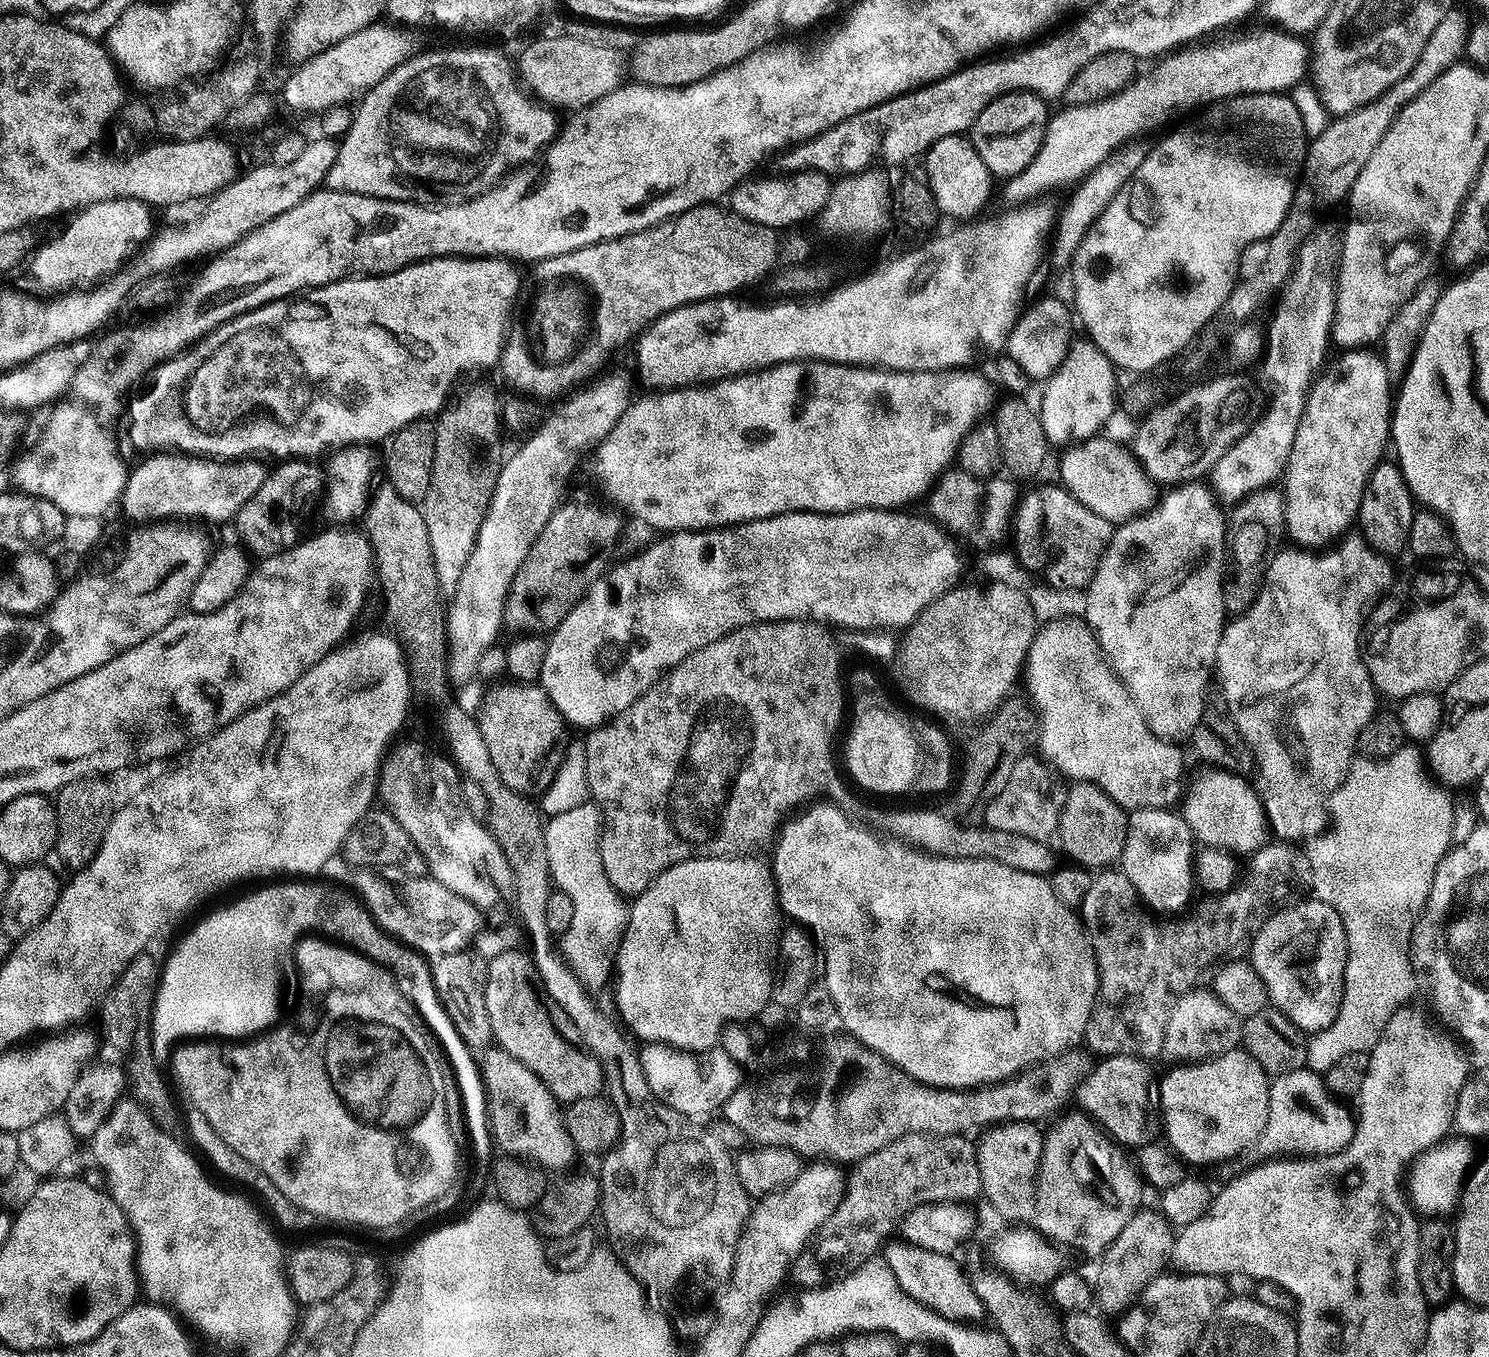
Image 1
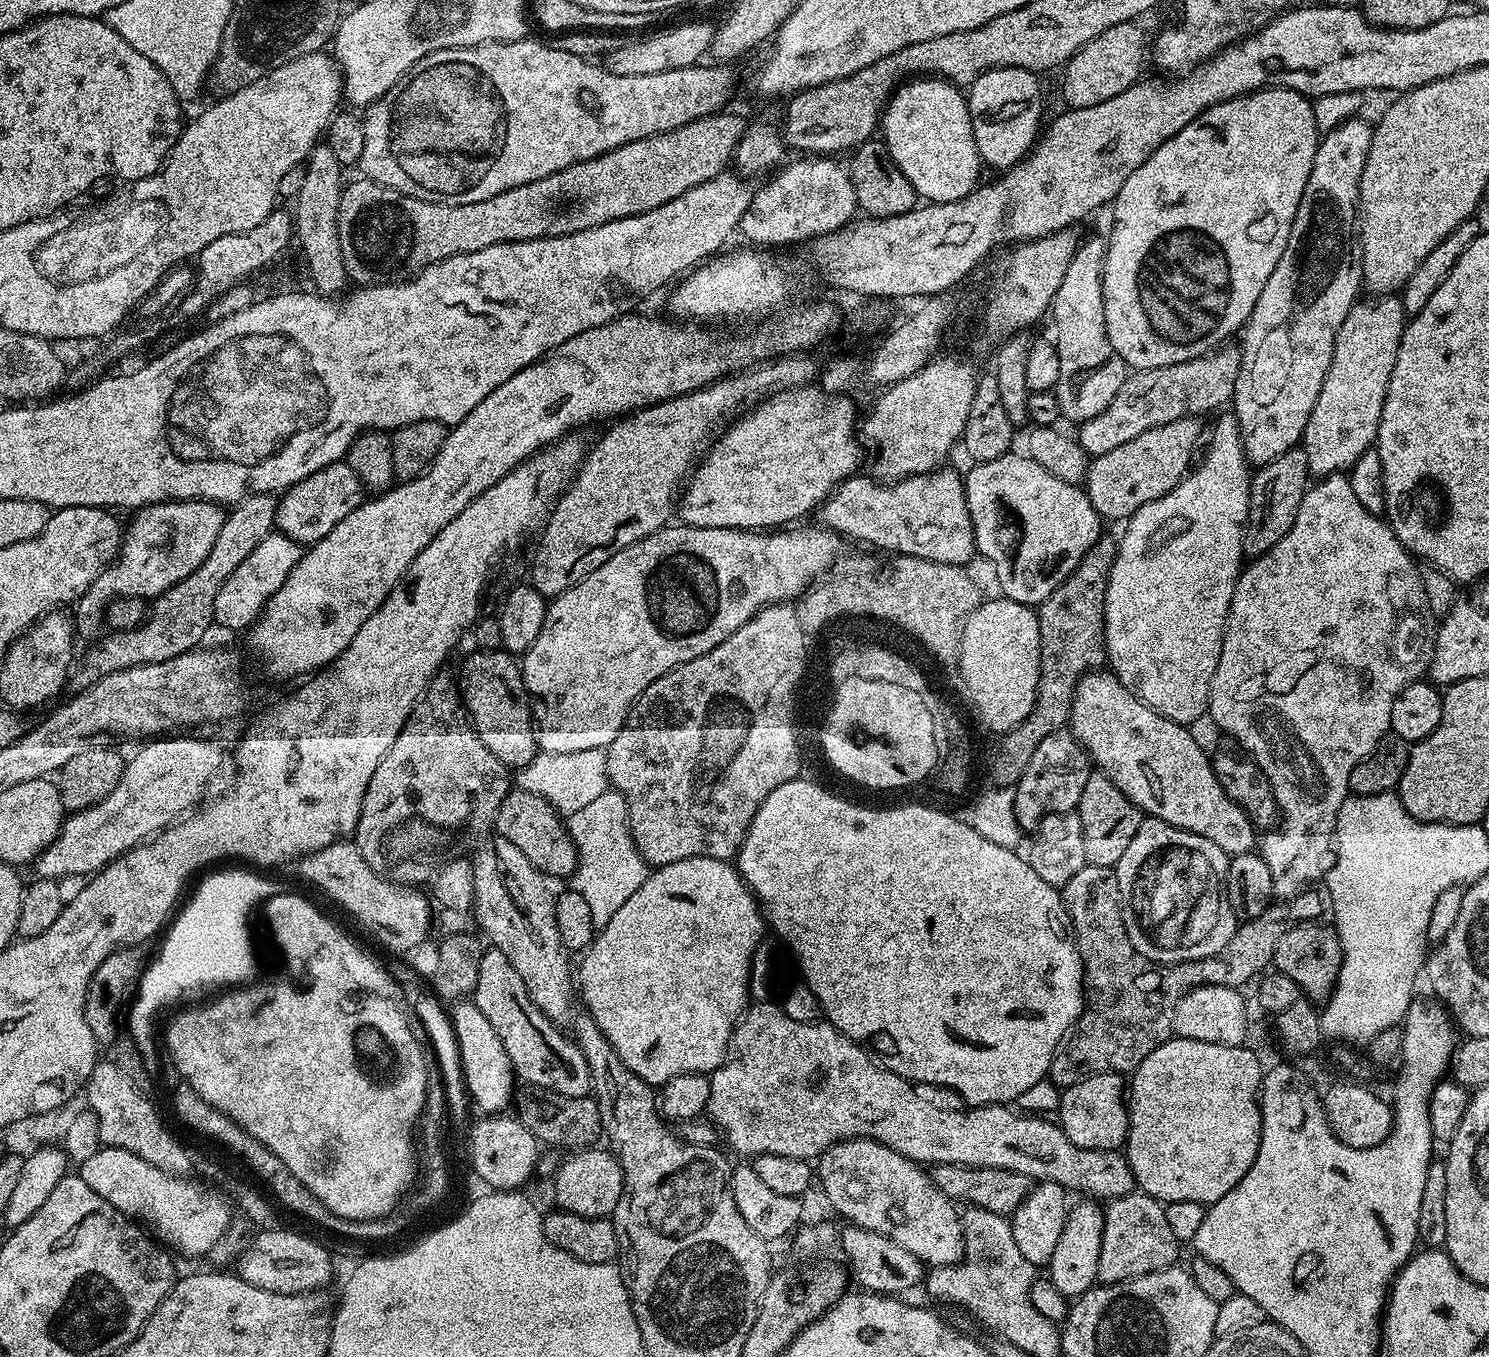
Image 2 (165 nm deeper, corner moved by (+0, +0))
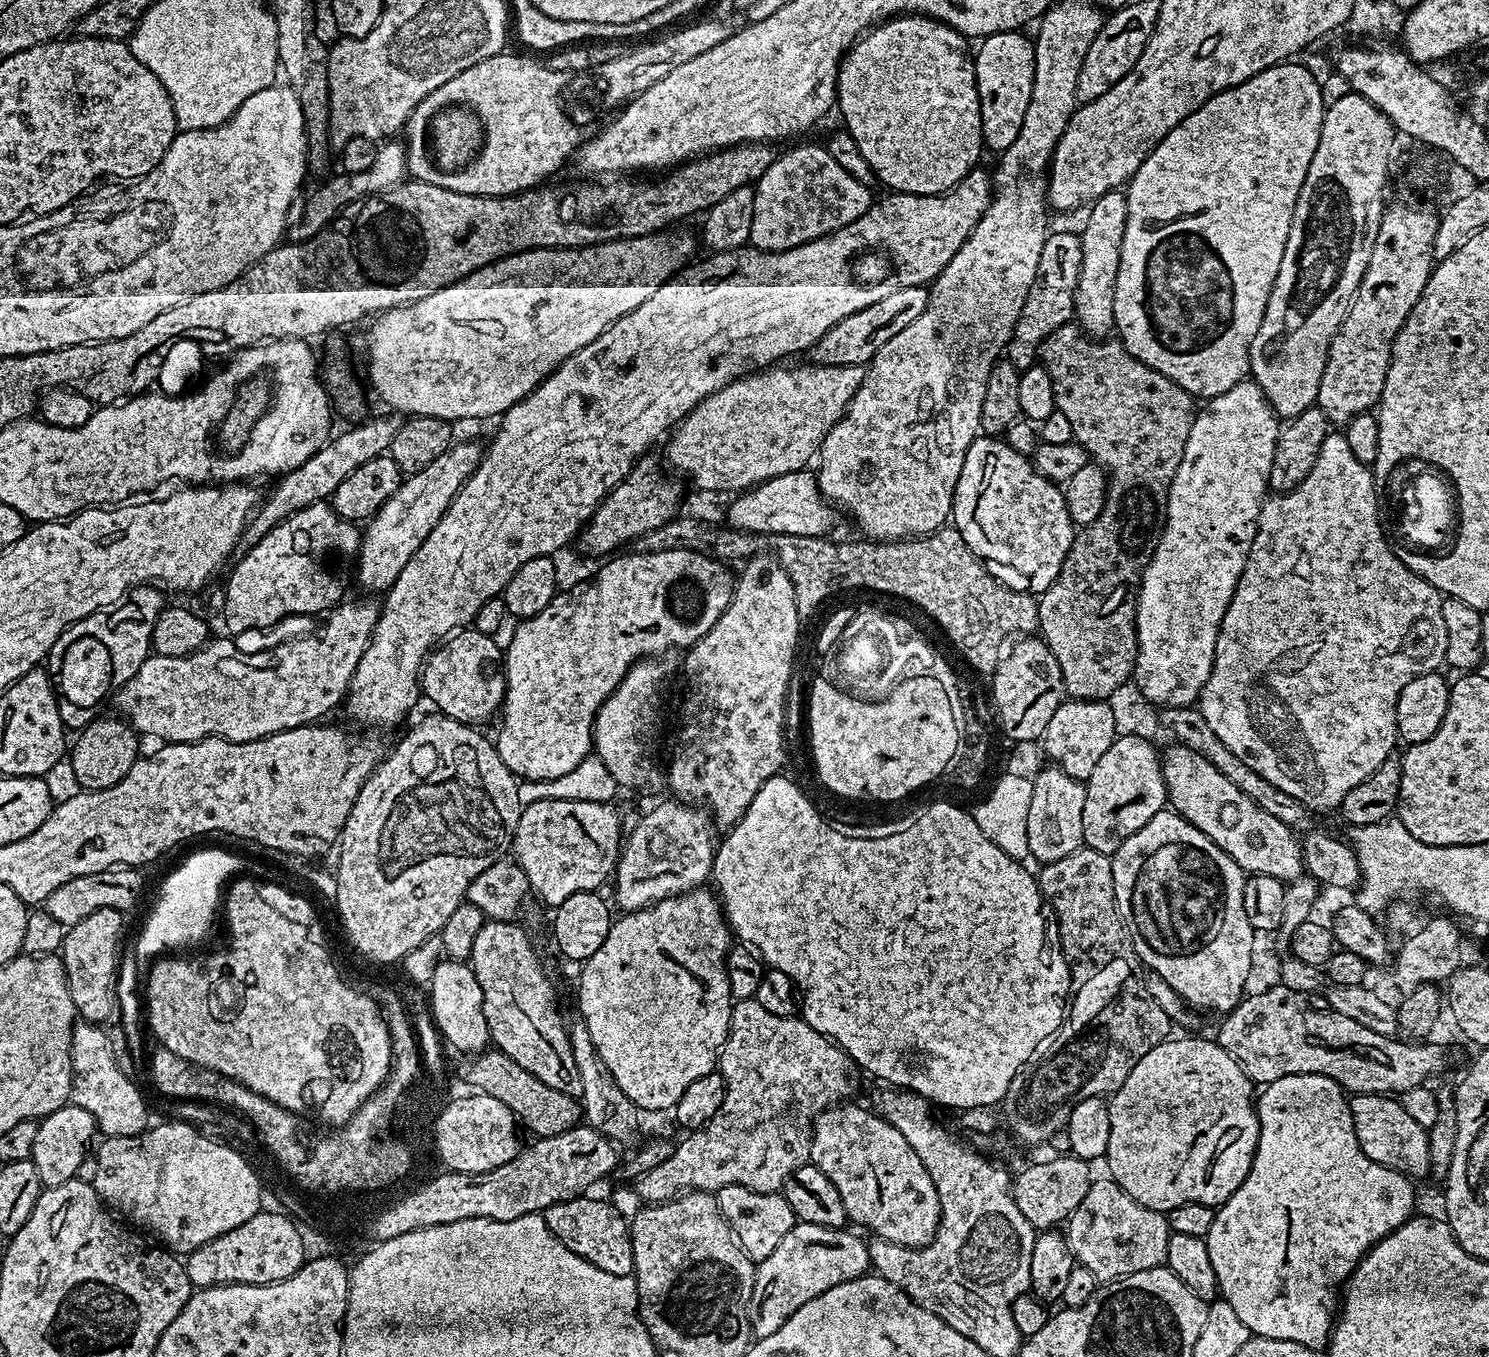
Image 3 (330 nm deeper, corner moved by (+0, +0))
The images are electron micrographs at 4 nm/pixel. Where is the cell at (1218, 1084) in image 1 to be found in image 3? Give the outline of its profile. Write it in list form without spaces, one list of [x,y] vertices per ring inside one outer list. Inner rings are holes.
[[[1184,1036],[1181,1040],[1175,1040],[1175,1038],[1163,1040],[1158,1046],[1146,1050],[1146,1054],[1142,1054],[1142,1058],[1138,1058],[1138,1062],[1134,1062],[1130,1074],[1126,1074],[1126,1082],[1122,1082],[1122,1086],[1118,1086],[1118,1090],[1111,1093],[1108,1100],[1110,1142],[1106,1157],[1107,1175],[1123,1192],[1130,1194],[1130,1198],[1134,1198],[1134,1202],[1155,1212],[1166,1214],[1170,1210],[1174,1210],[1174,1206],[1182,1206],[1186,1202],[1202,1202],[1213,1206],[1225,1204],[1230,1198],[1230,1194],[1234,1194],[1234,1190],[1238,1190],[1238,1186],[1242,1186],[1258,1146],[1260,1119],[1256,1117],[1256,1104],[1252,1091],[1254,1091],[1254,1085],[1251,1078],[1244,1073],[1242,1066],[1238,1066],[1238,1062],[1234,1062],[1234,1058],[1230,1058],[1230,1054],[1226,1054],[1226,1050],[1222,1050],[1222,1046],[1217,1044],[1215,1039],[1203,1040],[1200,1036]]]

